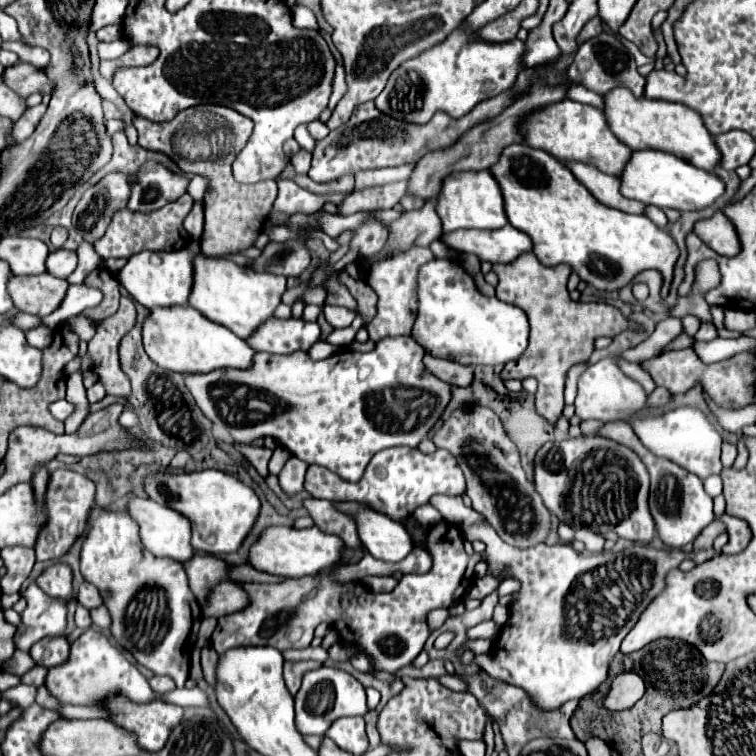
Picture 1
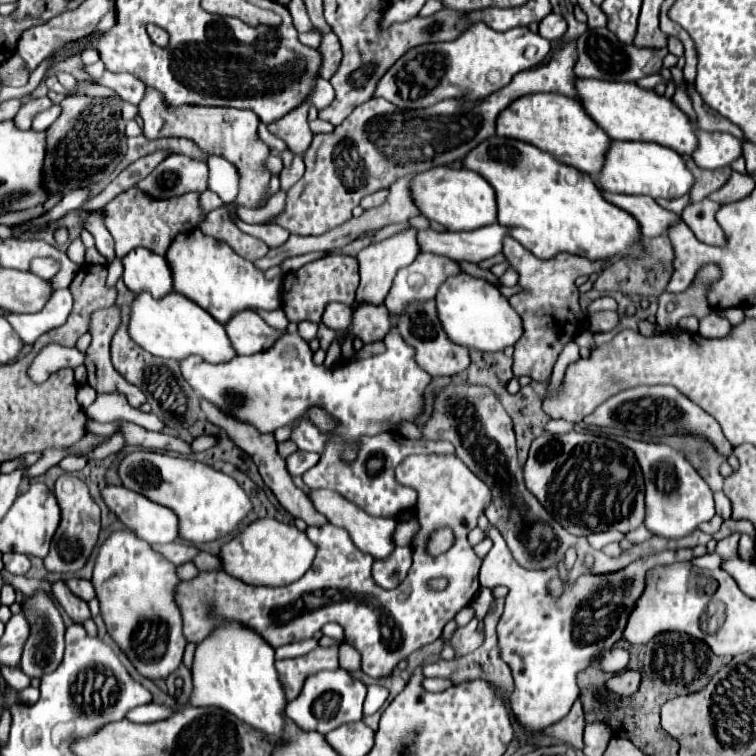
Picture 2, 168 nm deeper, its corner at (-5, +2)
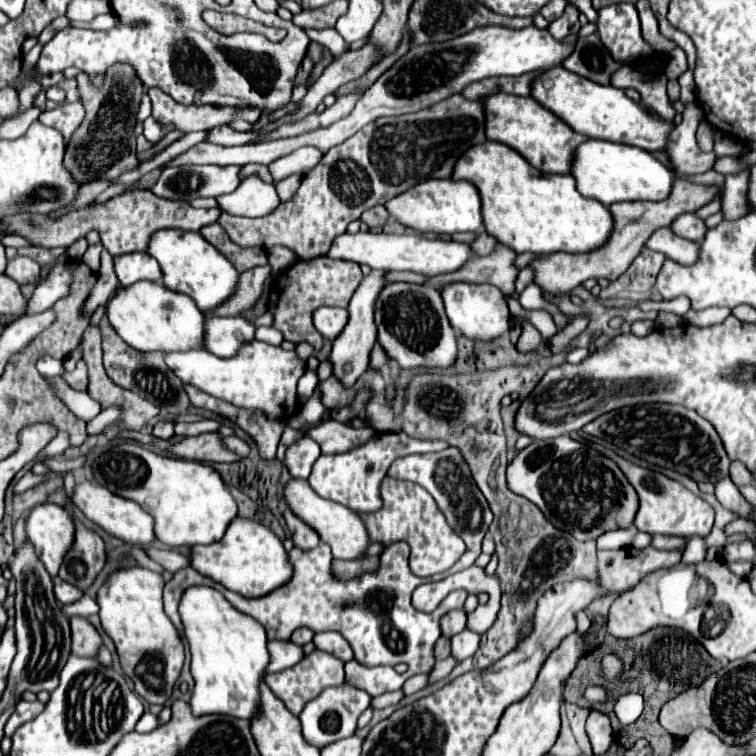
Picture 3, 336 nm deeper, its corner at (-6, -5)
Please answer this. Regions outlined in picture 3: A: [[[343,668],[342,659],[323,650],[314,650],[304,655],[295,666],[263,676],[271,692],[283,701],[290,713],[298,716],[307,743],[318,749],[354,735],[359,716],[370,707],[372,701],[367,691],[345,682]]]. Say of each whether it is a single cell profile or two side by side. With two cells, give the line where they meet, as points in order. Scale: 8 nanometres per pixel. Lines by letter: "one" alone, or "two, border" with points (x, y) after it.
A: two, border (346, 682), (325, 688), (302, 709), (298, 716)

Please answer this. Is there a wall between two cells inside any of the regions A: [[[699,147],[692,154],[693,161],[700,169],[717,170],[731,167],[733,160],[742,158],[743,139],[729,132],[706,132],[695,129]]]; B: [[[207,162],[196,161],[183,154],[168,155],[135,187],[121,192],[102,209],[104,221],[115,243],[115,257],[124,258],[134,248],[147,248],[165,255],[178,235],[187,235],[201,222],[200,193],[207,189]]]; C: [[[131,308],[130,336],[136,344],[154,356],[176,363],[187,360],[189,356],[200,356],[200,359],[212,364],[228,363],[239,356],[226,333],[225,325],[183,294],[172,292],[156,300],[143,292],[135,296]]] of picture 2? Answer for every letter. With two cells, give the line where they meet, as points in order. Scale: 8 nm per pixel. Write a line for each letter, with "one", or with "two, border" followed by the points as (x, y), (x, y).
A: one
B: two, border (135, 187), (158, 199), (181, 195), (188, 191), (197, 191), (199, 193)
C: one

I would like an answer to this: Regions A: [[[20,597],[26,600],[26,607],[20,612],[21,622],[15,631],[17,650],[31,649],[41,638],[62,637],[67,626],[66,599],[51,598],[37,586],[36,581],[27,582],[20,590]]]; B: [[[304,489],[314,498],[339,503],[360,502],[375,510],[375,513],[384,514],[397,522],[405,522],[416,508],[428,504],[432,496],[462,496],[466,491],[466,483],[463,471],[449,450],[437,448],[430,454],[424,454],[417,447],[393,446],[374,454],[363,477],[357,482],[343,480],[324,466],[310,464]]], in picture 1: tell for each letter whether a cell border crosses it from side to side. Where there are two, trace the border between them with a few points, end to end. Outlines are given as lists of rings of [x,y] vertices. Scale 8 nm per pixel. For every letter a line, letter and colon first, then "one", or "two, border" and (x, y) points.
A: one
B: one

